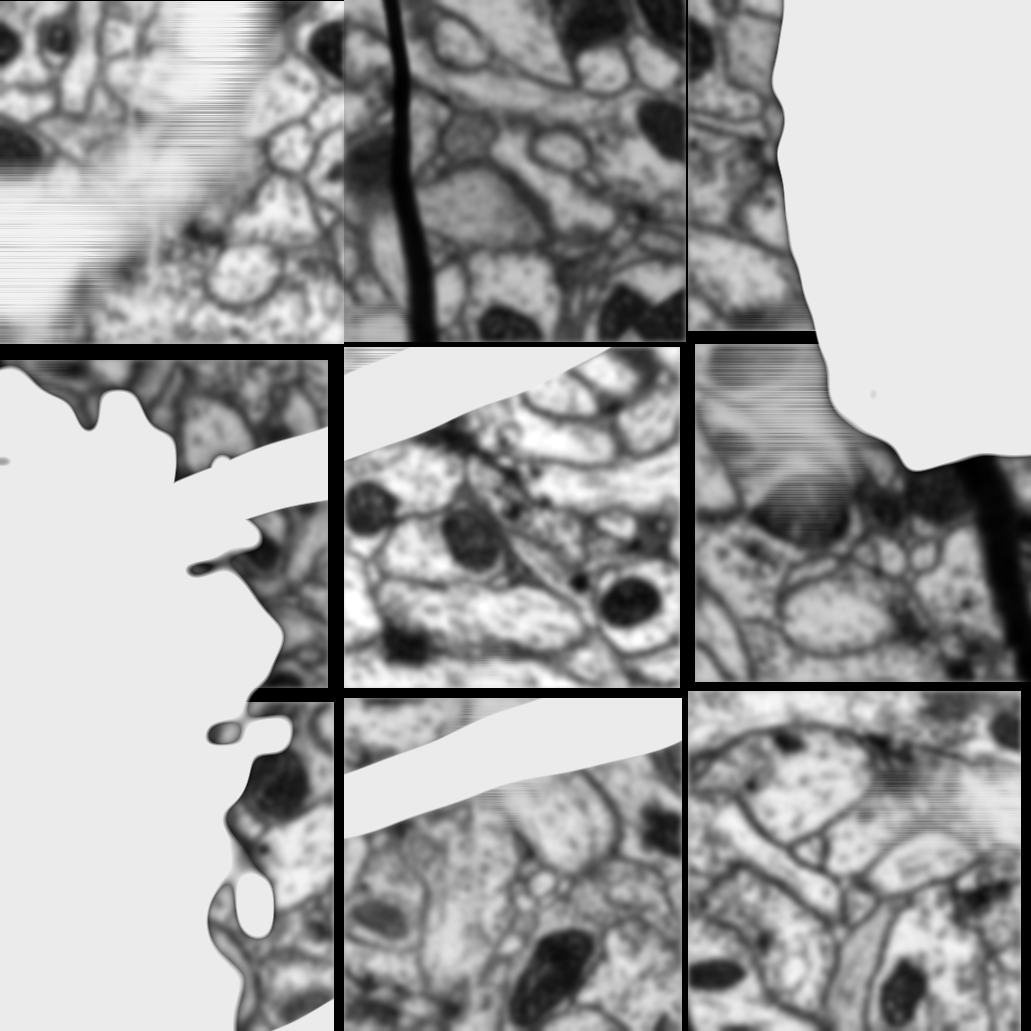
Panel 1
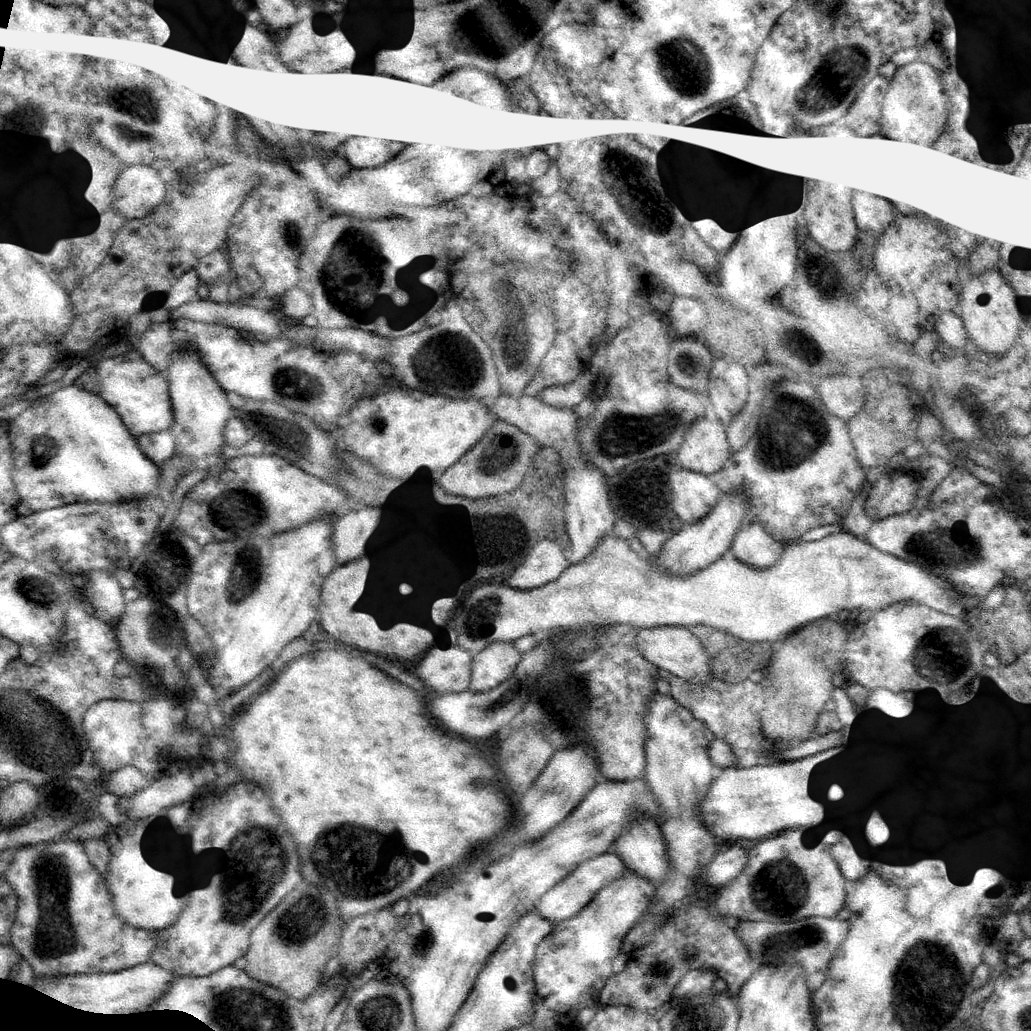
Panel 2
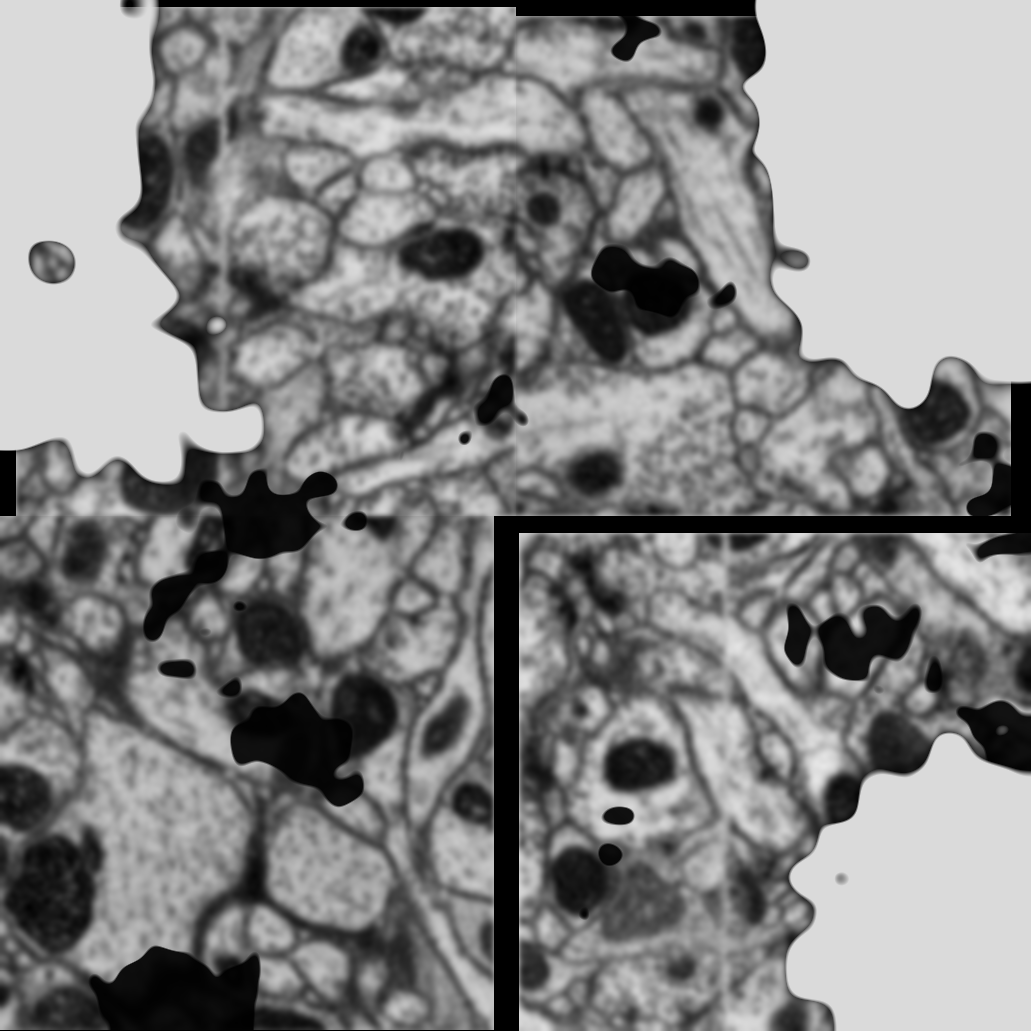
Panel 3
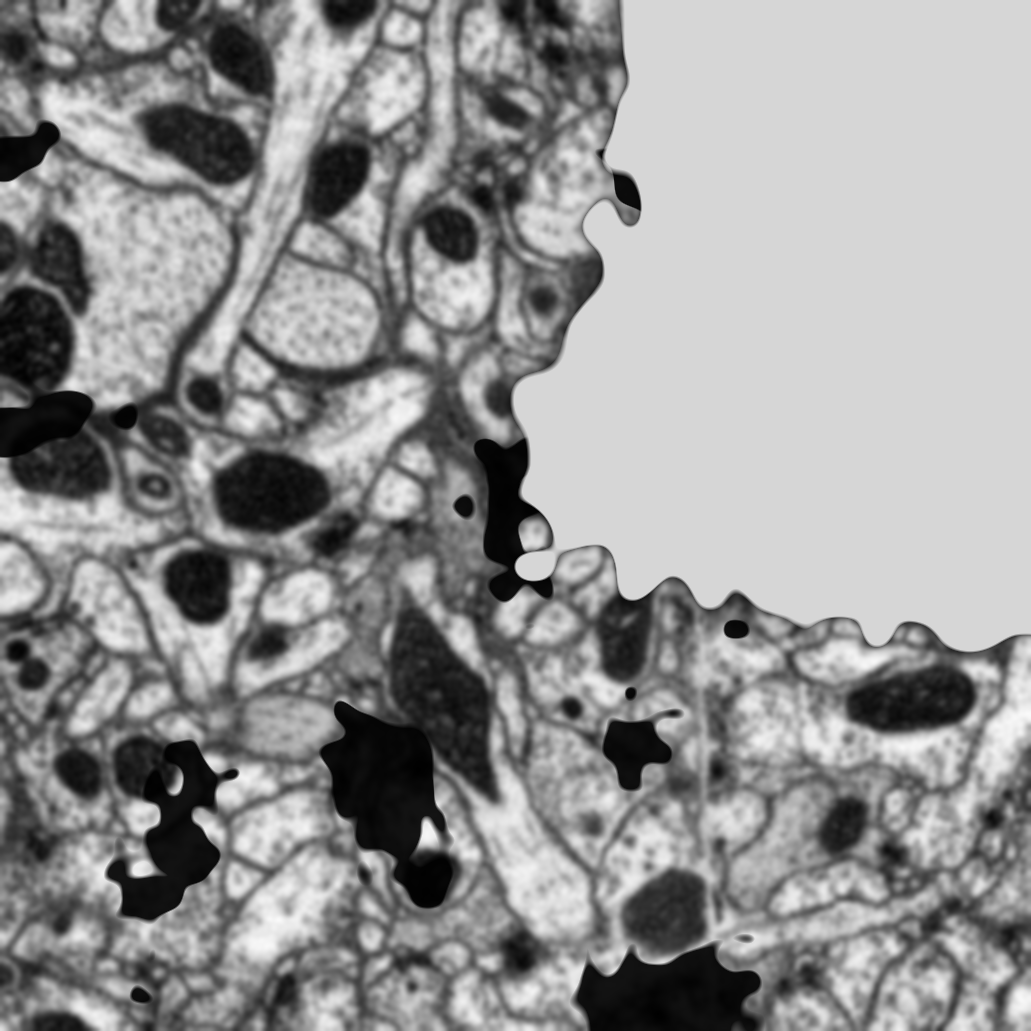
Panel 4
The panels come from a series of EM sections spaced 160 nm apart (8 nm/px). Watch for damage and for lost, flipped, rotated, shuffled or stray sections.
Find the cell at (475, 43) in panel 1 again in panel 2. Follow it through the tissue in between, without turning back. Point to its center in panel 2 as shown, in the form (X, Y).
(675, 649)

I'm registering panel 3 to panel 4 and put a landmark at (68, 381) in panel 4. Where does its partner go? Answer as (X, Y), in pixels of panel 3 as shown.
(79, 929)

